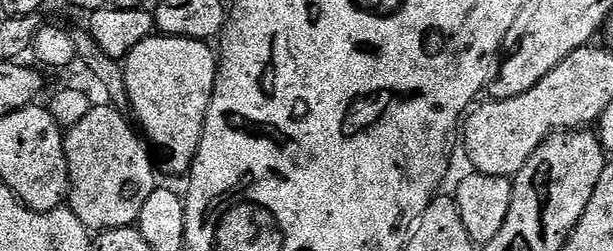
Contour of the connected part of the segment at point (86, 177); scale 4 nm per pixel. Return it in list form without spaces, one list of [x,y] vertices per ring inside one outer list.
[[[112,106],[93,107],[87,113],[87,117],[83,117],[79,125],[68,128],[65,135],[65,156],[69,166],[70,186],[67,206],[75,213],[75,217],[79,217],[79,221],[83,221],[83,225],[93,233],[110,231],[116,227],[134,226],[147,197],[151,197],[151,193],[159,185],[154,160],[153,163],[149,160],[150,148],[143,142],[134,124],[125,118],[122,112]]]

